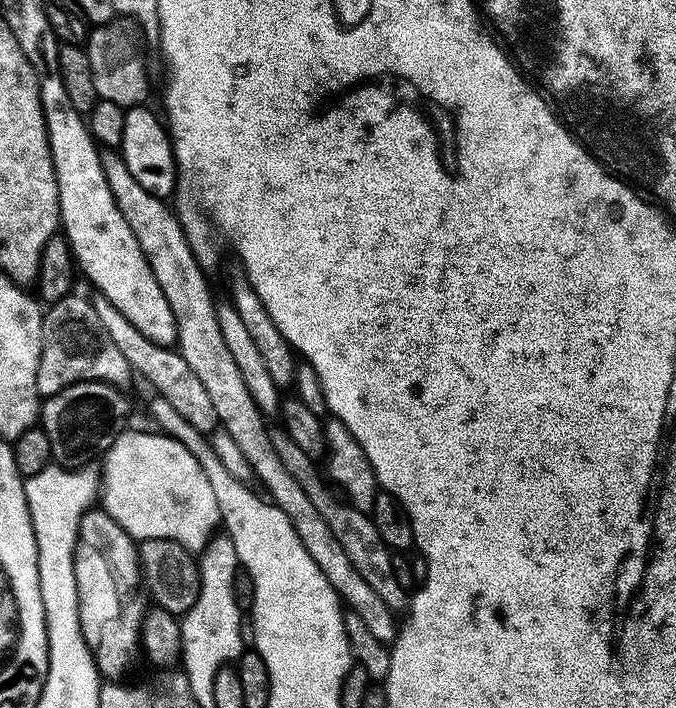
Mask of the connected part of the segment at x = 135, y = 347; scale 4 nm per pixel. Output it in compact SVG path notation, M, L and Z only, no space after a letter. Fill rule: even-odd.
M97 295L92 300L92 305L98 318L102 318L106 334L110 334L114 346L118 346L118 351L126 357L126 362L130 362L133 373L139 379L141 376L146 383L152 384L153 393L170 402L174 409L182 414L182 418L195 429L207 434L215 433L220 428L218 410L214 410L210 393L206 391L206 386L202 386L198 374L190 370L186 358L182 358L179 351L150 342L150 338L146 338L146 334L142 334L142 330L138 330L138 326L134 326L134 322L130 322L130 318L126 318L126 314L122 314L122 310L118 310L118 306L111 304L105 296Z

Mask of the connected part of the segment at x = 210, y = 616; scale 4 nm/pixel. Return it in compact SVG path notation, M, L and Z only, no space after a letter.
M218 534L201 553L200 581L202 590L194 610L187 613L181 621L183 630L182 660L192 660L192 652L200 656L200 648L204 648L204 656L208 656L208 644L212 640L228 640L228 636L236 636L236 620L244 620L243 609L237 604L236 579L239 576L241 565L236 552L236 545L228 535Z

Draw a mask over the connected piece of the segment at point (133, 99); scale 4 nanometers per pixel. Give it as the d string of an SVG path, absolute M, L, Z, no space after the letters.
M128 22L101 24L91 29L86 51L94 70L94 87L98 89L101 101L112 102L125 110L149 103L148 64L144 61L143 46L137 29Z

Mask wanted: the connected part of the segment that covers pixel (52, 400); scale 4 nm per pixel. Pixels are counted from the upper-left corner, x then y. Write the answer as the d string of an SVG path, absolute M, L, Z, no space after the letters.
M85 382L47 397L42 404L42 427L50 438L52 459L61 468L79 470L95 465L125 431L128 400L115 384Z

